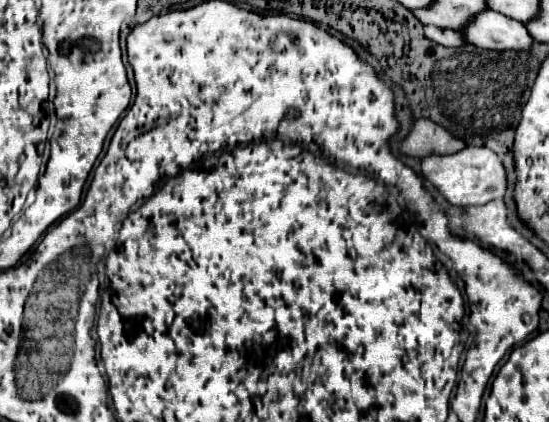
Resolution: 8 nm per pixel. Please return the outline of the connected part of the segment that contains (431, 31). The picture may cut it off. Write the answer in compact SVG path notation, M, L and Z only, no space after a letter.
M423 25L423 33L429 41L435 41L439 45L445 47L459 47L463 45L463 41L459 41L459 33L455 33L453 29L441 29L435 25Z

